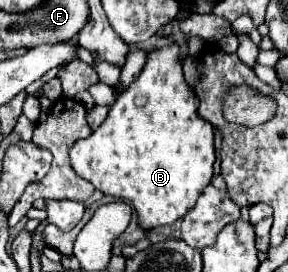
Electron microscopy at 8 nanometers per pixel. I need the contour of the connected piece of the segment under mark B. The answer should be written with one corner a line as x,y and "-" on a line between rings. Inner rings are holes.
175,43
153,51
139,79
117,97
117,103
109,109
105,123
91,133
89,139
81,139
69,151
73,171
85,181
93,183
95,189
111,195
115,199
129,199
137,211
139,227
149,231
161,225
171,225
181,219
199,199
203,189
211,183
215,147
213,147
213,127
207,119
197,113
199,99
193,89
183,79
181,55

